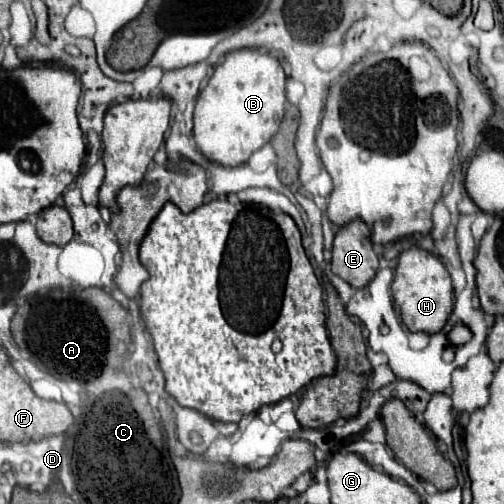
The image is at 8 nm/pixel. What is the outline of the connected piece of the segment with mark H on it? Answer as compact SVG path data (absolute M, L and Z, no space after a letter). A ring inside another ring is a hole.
M408 248L400 254L394 282L392 282L392 296L400 308L400 318L410 332L436 334L444 328L444 324L452 314L454 288L452 288L450 274L440 262L440 258L420 248Z

